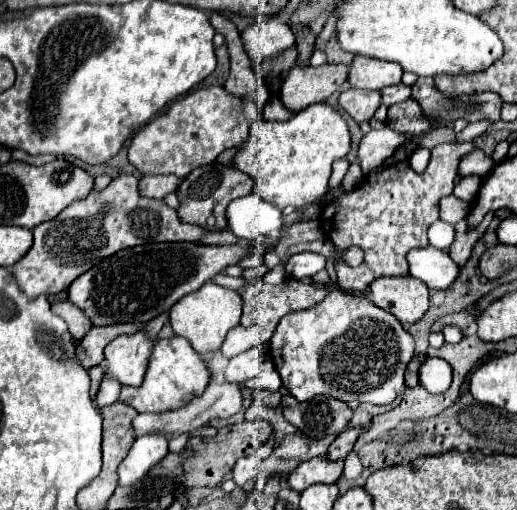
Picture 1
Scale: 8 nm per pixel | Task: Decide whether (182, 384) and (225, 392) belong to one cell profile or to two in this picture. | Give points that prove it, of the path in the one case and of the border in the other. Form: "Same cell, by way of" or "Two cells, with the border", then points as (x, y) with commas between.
Two cells, with the border (138, 413), (163, 413), (181, 408), (189, 400), (194, 399), (195, 396), (202, 394), (206, 390), (210, 380), (210, 373)

